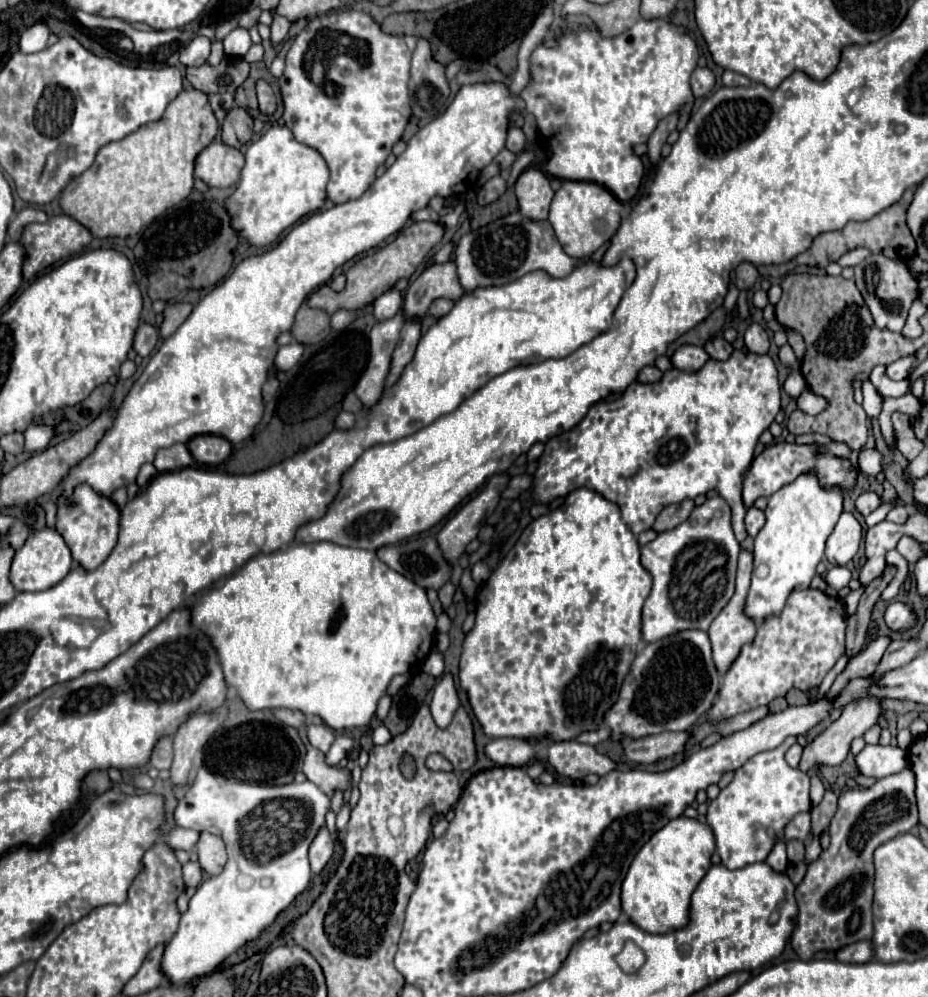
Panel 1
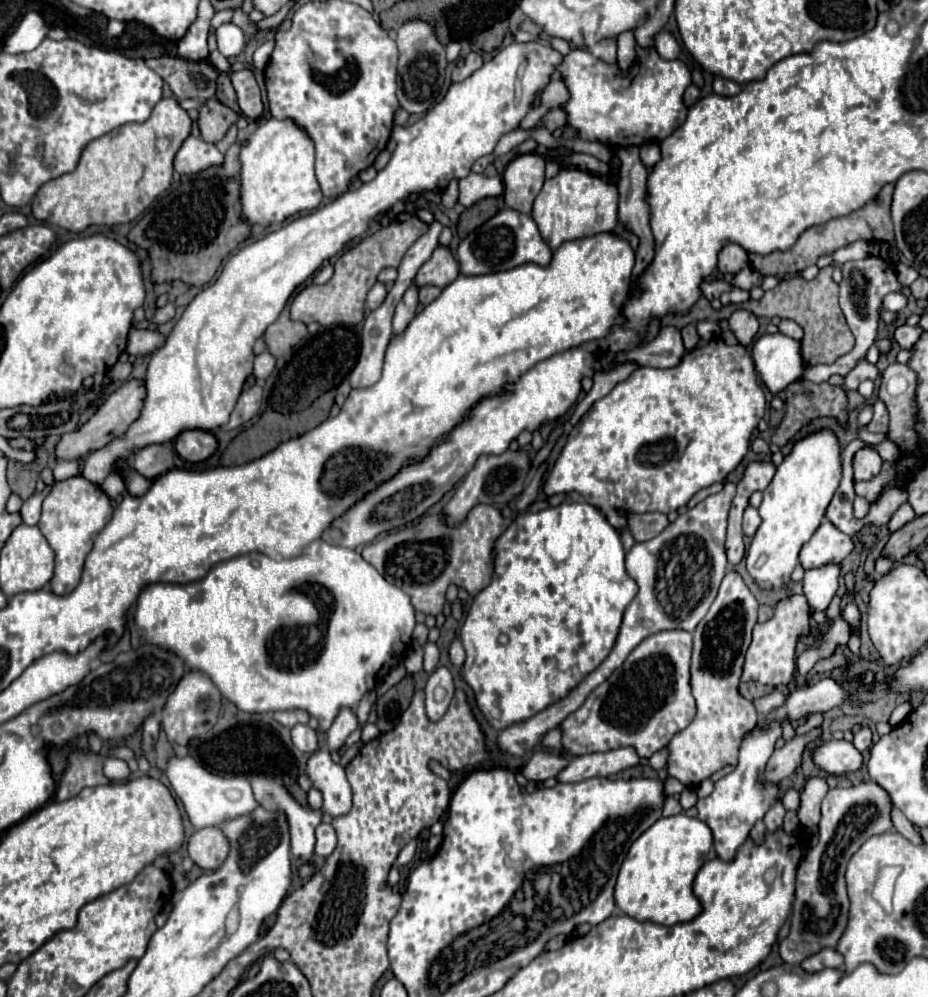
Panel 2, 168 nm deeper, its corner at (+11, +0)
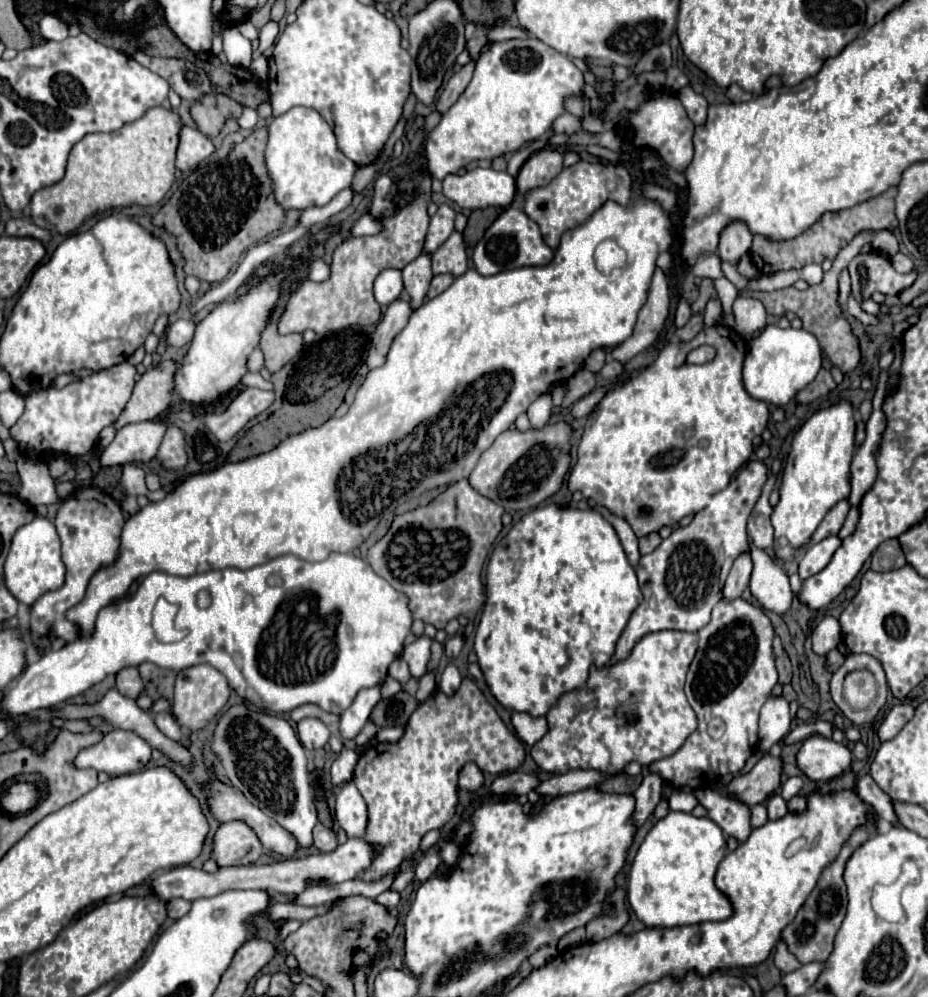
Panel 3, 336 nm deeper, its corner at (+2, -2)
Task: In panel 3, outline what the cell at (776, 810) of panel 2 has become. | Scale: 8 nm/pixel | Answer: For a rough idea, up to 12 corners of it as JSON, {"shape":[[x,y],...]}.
{"shape":[[779,794],[767,800],[769,820],[779,820],[789,812]]}

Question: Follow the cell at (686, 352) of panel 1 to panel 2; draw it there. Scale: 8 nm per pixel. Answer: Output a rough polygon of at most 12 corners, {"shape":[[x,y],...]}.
{"shape":[[680,330],[660,334],[634,350],[614,356],[616,364],[672,368],[686,348]]}

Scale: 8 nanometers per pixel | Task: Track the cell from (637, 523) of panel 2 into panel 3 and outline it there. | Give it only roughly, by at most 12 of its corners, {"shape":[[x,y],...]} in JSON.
{"shape":[[659,532],[639,538],[641,554],[653,552],[661,544]]}

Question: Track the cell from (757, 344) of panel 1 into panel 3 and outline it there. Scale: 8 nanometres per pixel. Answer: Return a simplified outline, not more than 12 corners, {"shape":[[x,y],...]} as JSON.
{"shape":[[755,298],[733,304],[735,332],[753,338],[767,326]]}

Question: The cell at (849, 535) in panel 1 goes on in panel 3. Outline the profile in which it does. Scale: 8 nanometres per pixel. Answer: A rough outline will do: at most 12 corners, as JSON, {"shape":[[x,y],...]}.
{"shape":[[839,536],[809,546],[799,558],[799,576],[805,580],[821,572],[835,550]]}

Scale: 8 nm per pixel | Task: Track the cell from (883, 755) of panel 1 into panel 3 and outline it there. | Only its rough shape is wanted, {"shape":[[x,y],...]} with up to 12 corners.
{"shape":[[809,736],[797,752],[799,770],[827,782],[851,768],[845,744]]}

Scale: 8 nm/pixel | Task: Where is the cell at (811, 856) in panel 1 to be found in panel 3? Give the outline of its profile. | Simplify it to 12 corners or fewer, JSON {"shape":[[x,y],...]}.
{"shape":[[779,940],[775,946],[775,966],[783,974],[795,972],[801,962]]}

